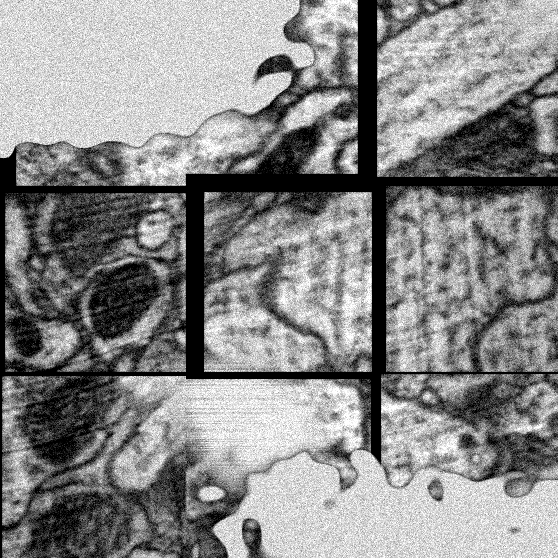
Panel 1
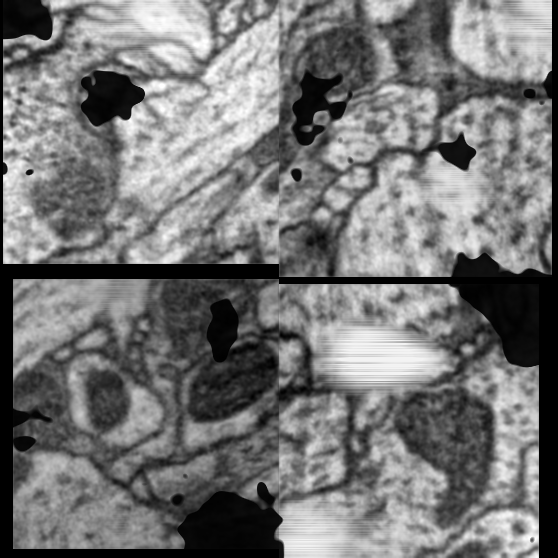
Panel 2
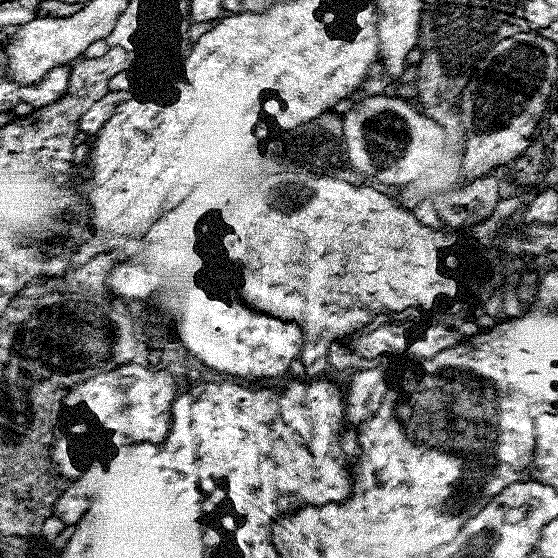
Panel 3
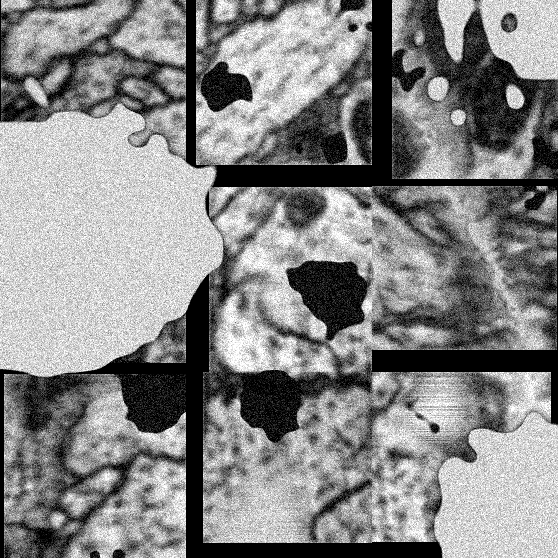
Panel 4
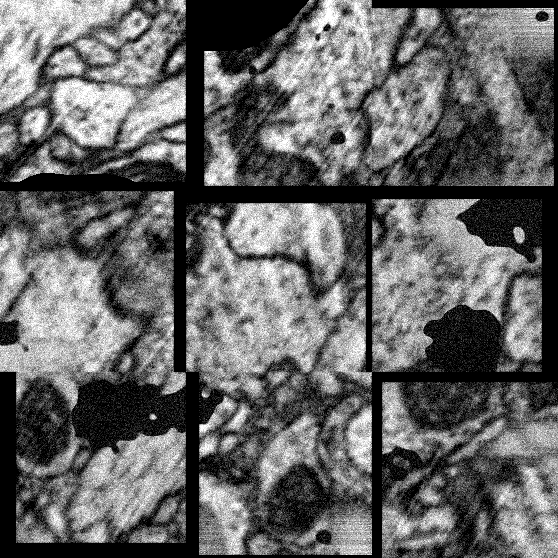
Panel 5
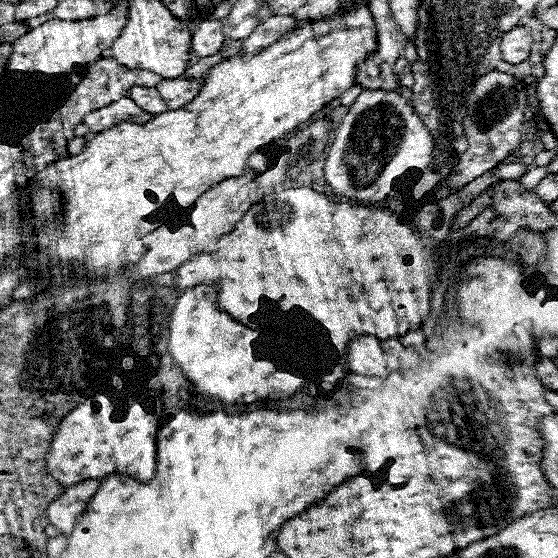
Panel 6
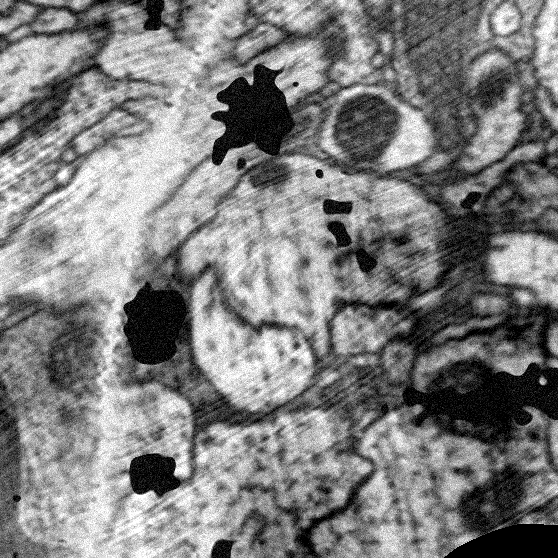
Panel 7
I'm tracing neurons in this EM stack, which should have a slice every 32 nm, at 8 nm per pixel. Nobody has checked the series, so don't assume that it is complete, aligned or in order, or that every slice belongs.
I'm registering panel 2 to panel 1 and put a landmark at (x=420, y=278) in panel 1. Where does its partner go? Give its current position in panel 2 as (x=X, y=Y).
(x=479, y=171)

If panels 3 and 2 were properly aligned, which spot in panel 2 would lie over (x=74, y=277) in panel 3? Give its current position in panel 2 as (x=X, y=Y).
(x=337, y=2)

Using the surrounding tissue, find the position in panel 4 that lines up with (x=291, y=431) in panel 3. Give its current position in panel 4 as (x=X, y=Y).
(x=326, y=427)

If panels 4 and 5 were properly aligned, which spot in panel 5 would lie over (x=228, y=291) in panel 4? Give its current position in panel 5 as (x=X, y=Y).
(x=341, y=278)

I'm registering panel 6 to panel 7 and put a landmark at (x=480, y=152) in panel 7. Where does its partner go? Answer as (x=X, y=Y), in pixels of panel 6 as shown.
(x=466, y=170)

